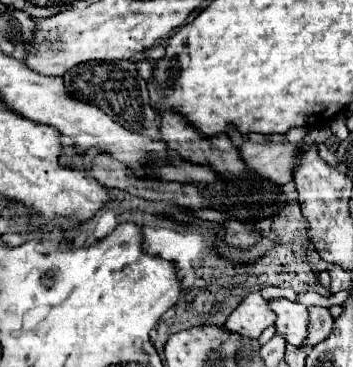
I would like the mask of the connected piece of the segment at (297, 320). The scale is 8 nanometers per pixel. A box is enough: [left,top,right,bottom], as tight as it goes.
[269,298,309,348]

